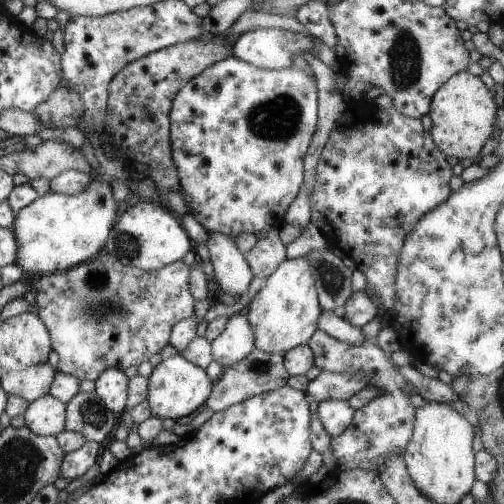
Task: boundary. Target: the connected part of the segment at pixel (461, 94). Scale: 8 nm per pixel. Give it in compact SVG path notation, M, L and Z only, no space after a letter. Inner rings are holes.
M460 71L449 78L434 93L429 115L432 119L430 136L434 144L455 164L456 161L479 157L479 152L494 132L497 104L494 94L480 76Z

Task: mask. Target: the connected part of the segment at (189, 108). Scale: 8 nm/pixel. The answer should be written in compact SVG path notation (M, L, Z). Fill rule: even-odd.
M230 56L219 60L208 66L202 74L197 74L174 99L170 109L170 138L172 156L176 164L176 174L180 178L180 186L184 192L184 200L190 208L194 219L206 228L209 234L225 234L236 238L238 234L246 232L247 235L254 235L257 239L262 238L262 232L268 232L279 226L285 218L294 198L296 198L304 180L303 158L310 146L311 138L317 129L317 114L319 108L318 81L316 74L310 68L299 70L297 66L287 69L263 69L246 61Z

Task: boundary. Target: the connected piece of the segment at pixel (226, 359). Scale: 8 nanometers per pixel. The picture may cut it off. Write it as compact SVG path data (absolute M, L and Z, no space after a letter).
M238 313L229 317L226 328L210 342L210 346L214 360L225 369L248 356L255 346L247 316Z

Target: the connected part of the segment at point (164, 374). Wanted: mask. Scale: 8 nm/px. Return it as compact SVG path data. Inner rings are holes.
M180 353L161 361L153 368L148 377L148 396L150 412L154 417L173 418L178 420L182 416L192 414L199 406L208 400L215 382L208 378L205 369L194 366Z

